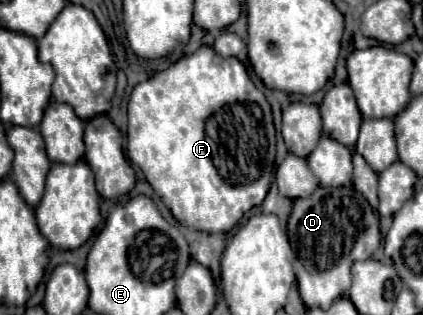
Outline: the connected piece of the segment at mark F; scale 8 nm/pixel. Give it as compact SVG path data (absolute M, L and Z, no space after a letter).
M203 45L169 69L139 83L129 97L127 157L139 165L149 185L181 225L207 233L227 233L251 207L261 205L269 191L269 171L275 163L273 115L265 95L249 81L237 57L223 59L213 47Z

